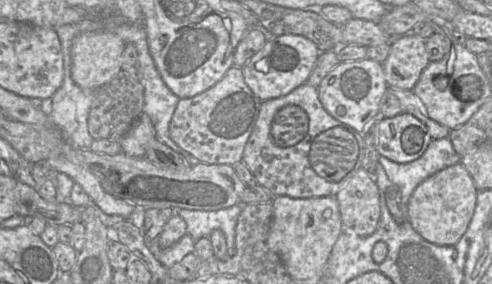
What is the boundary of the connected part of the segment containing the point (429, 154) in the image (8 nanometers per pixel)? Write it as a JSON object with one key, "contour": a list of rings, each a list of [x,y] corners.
{"contour":[[[448,137],[433,139],[423,155],[410,163],[397,163],[379,156],[379,163],[384,168],[390,181],[401,192],[401,202],[407,204],[416,189],[430,176],[459,163],[461,157],[454,150]]]}

